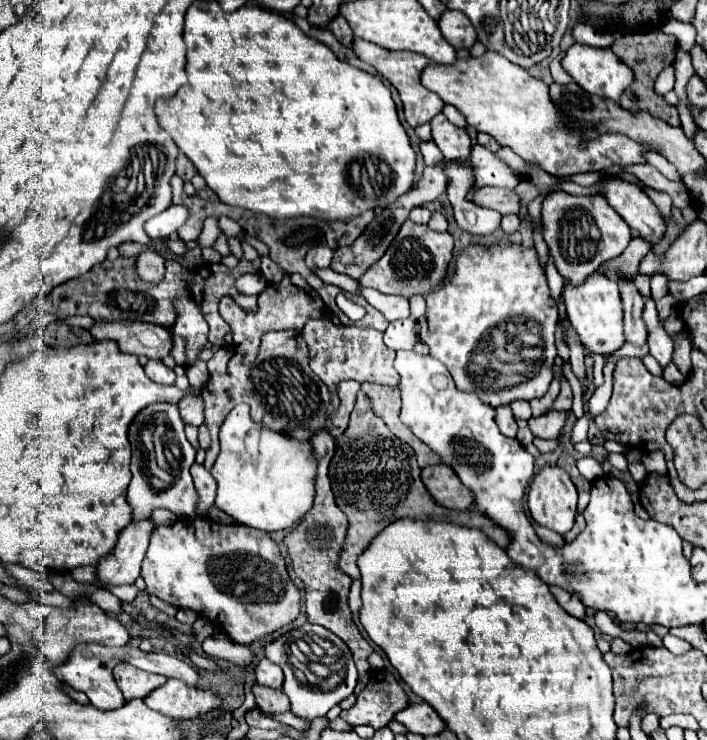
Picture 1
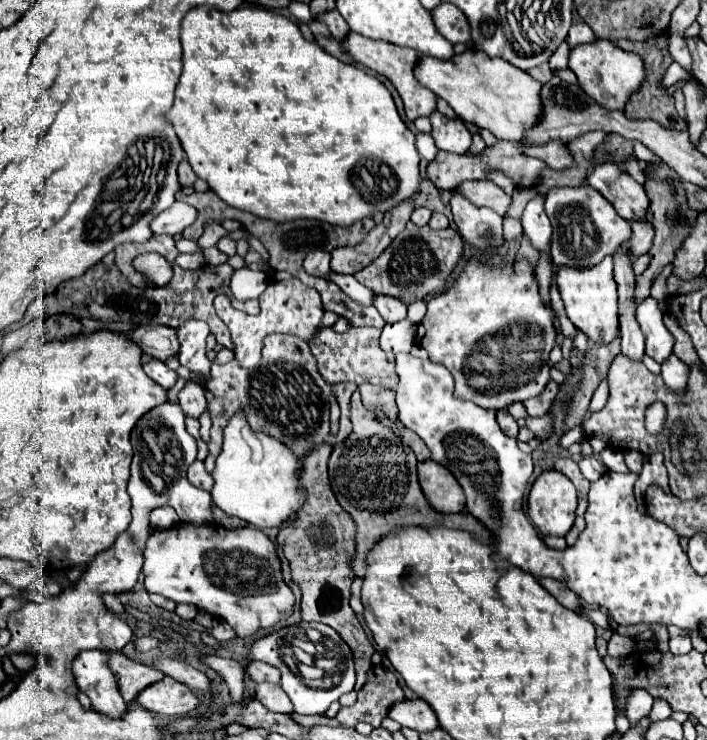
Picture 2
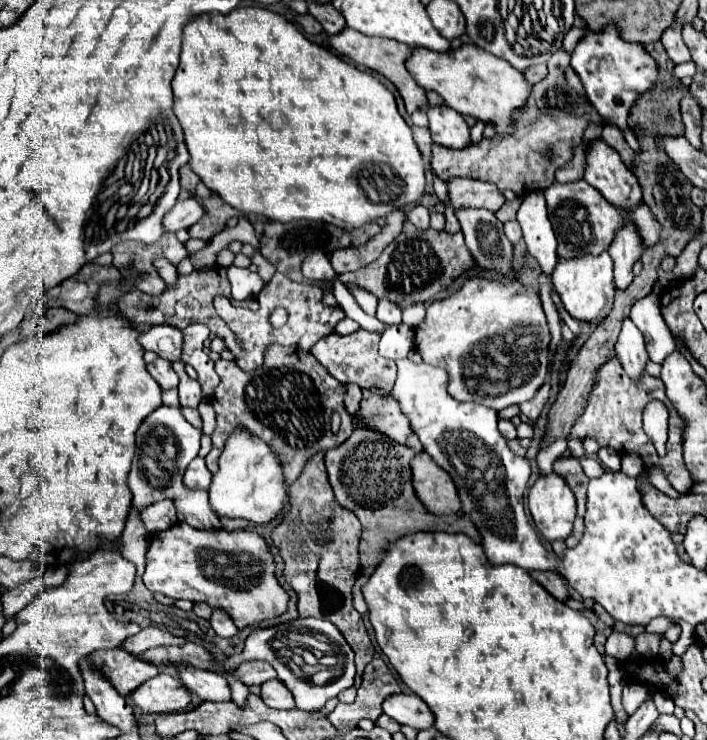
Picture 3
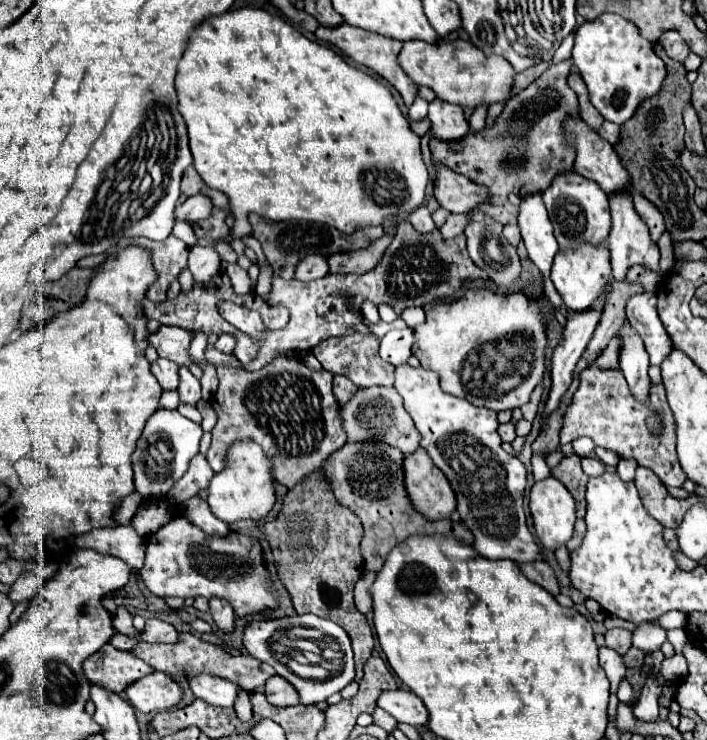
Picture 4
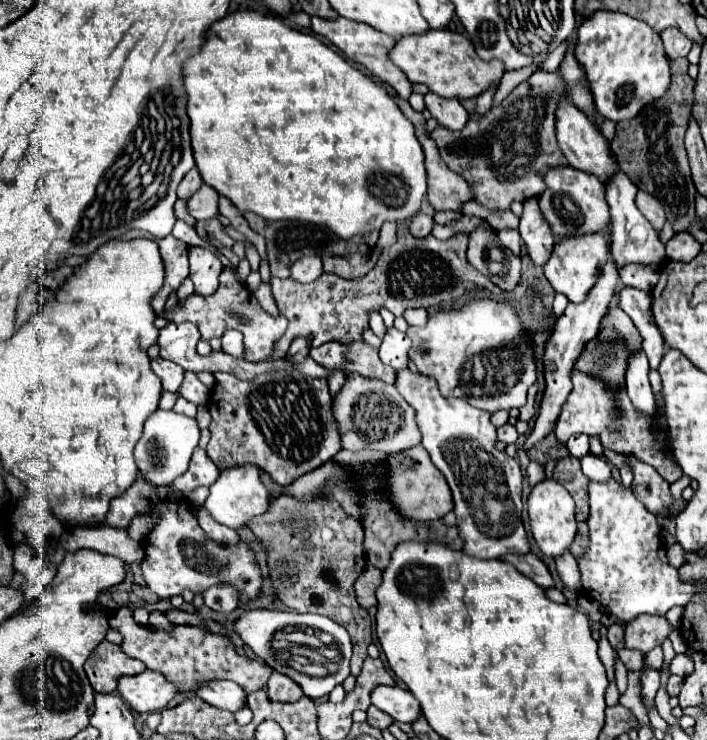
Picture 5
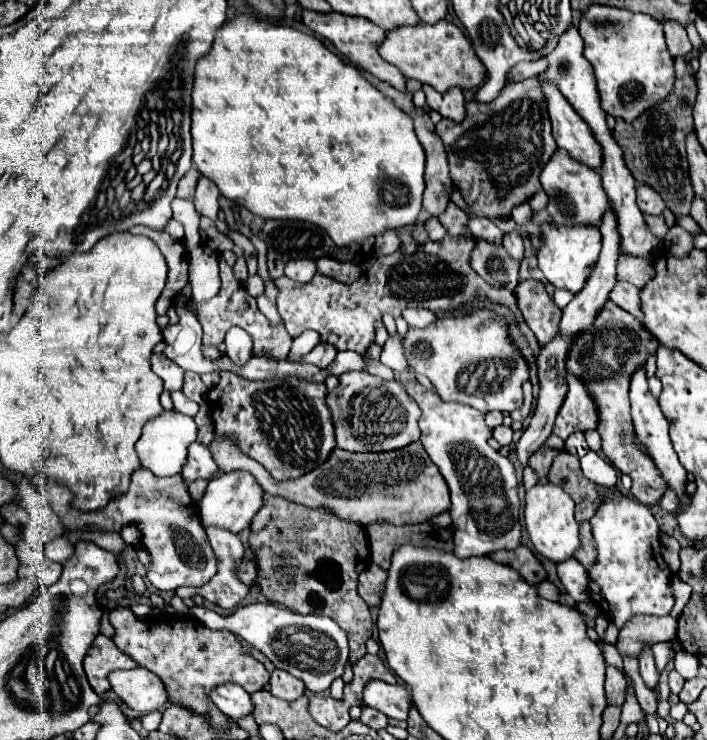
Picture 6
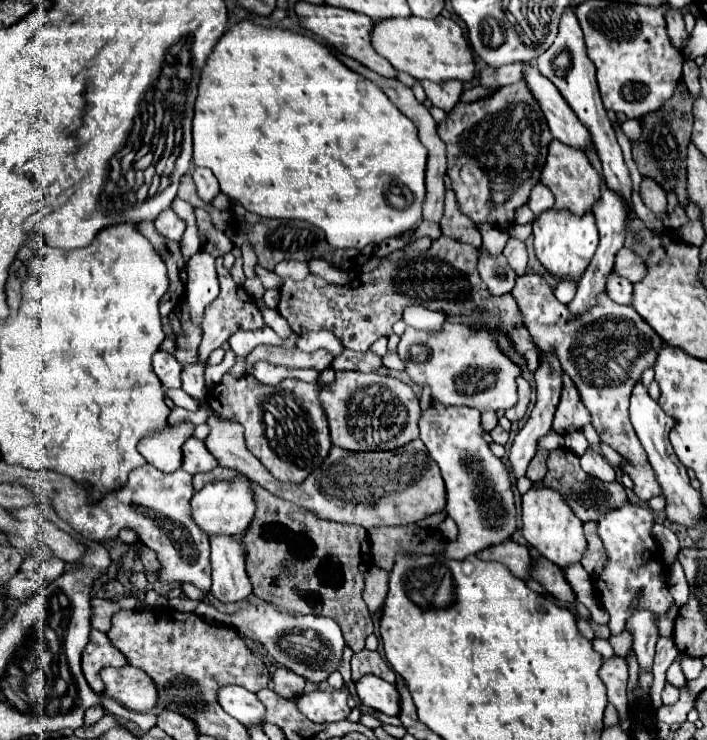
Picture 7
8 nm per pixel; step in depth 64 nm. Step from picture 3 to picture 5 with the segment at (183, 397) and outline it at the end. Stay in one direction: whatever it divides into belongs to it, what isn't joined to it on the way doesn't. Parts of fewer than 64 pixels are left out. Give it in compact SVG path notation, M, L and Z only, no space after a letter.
M186 372L184 374L184 382L178 390L178 394L182 394L186 400L194 402L194 404L206 404L208 402L208 388L198 380L198 376L194 372Z

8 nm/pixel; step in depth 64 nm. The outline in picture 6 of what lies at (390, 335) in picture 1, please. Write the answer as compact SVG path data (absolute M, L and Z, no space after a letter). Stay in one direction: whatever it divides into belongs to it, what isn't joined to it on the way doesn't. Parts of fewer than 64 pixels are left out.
M400 336L388 338L388 342L386 342L384 348L382 348L380 362L382 362L384 366L392 368L394 372L404 372L404 370L408 368L408 366L406 366L404 352L402 352L402 338L400 338Z

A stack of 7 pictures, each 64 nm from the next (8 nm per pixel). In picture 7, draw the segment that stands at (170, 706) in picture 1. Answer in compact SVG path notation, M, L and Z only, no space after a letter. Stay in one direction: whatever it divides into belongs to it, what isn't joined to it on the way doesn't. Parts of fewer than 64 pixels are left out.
M134 666L104 668L100 670L100 678L104 682L102 694L122 706L136 712L146 712L156 706L156 686L142 670Z

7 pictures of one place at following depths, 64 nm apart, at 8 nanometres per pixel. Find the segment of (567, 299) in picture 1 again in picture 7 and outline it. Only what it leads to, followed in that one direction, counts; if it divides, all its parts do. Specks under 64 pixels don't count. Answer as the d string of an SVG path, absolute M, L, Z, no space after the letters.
M544 210L538 220L532 224L534 228L534 248L538 260L546 266L548 272L562 276L572 276L576 282L580 280L580 274L590 264L590 258L594 256L594 250L598 248L598 230L594 222L594 214L586 212L582 216L570 214L568 210Z

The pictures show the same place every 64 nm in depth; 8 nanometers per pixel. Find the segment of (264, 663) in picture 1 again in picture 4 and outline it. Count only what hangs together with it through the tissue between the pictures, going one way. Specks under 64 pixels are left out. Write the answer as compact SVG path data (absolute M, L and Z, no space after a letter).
M180 632L178 634L178 642L176 644L150 644L150 642L138 642L130 654L136 654L140 660L144 660L148 666L152 666L154 670L160 670L164 674L170 676L194 676L194 674L214 674L226 680L234 680L236 684L240 684L242 690L252 692L256 686L262 688L266 684L266 680L270 676L274 676L274 668L252 658L252 656L234 656L230 654L226 648L210 644L200 640L198 636L194 636L192 632Z

